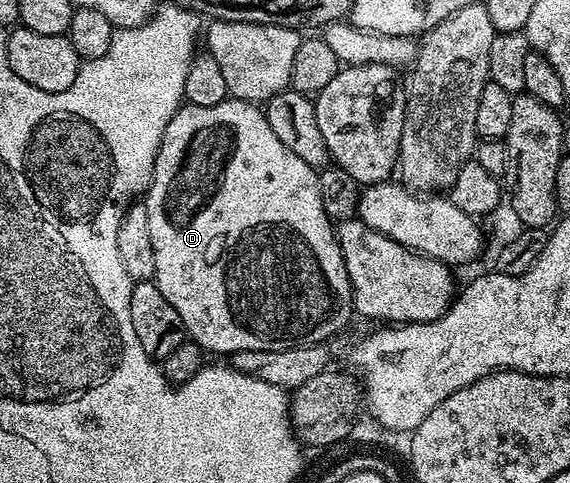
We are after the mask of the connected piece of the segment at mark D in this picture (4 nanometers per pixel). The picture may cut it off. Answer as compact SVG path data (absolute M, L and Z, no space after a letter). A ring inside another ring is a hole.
M230 98L215 106L192 106L186 104L178 109L172 116L172 120L162 137L162 143L154 161L154 174L150 177L150 188L144 194L144 205L148 212L148 233L152 235L152 252L156 252L156 272L154 273L153 281L157 282L160 292L164 292L164 300L168 300L168 304L172 304L172 308L176 308L176 312L180 312L180 320L184 320L184 328L186 329L189 341L195 342L197 346L201 346L203 351L210 353L211 350L214 354L229 356L236 352L244 352L245 350L287 350L297 346L326 344L331 341L329 338L333 334L340 333L349 324L350 317L355 317L356 311L352 288L348 280L348 268L344 268L344 256L340 252L335 223L326 214L325 206L322 203L319 175L316 173L315 167L304 164L304 160L300 160L300 156L296 156L296 152L292 152L292 148L285 146L279 137L276 136L276 132L272 130L272 124L268 124L265 109L261 105L252 102L242 102L239 98Z

